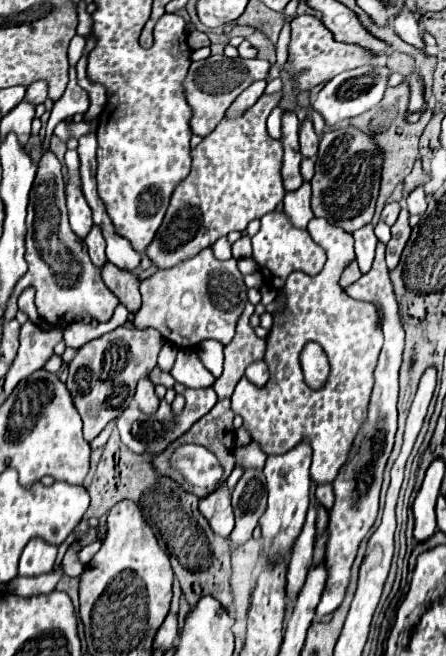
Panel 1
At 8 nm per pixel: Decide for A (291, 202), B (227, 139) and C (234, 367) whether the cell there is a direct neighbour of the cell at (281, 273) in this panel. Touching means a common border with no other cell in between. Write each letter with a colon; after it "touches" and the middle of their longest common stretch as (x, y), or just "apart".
A: touches (292, 223)
B: touches (267, 213)
C: apart

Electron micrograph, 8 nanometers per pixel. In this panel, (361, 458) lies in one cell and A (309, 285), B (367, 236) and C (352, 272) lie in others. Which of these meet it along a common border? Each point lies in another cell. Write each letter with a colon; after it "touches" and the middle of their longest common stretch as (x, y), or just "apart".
A: touches (373, 372)
B: touches (373, 258)
C: touches (354, 281)

